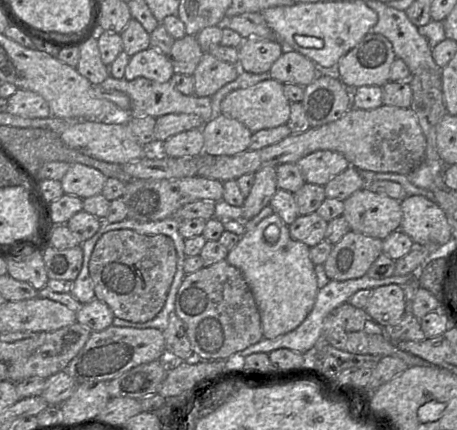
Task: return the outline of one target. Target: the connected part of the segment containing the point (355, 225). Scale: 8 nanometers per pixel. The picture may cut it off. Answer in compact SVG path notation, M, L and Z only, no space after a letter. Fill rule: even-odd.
M362 188L344 200L342 216L351 231L384 240L400 230L402 209L400 201Z

